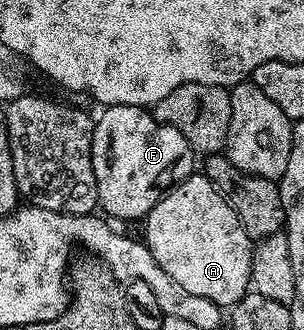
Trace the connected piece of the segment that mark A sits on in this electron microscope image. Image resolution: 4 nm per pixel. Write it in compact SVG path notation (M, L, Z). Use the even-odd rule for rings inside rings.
M192 172L167 190L148 211L147 250L157 259L161 271L181 283L185 291L213 299L220 307L230 307L251 289L252 238L241 227L233 207L202 172Z

